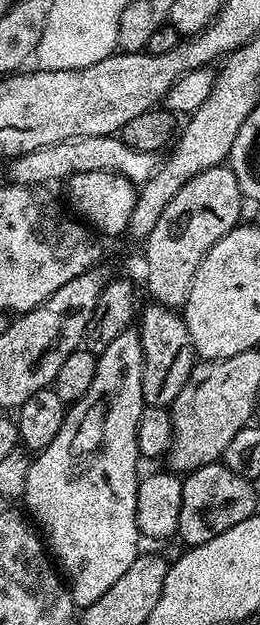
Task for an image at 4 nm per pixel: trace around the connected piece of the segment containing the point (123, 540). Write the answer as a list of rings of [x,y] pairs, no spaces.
[[[131,327],[123,330],[112,344],[105,345],[105,349],[98,352],[97,374],[93,376],[93,385],[89,385],[89,393],[85,393],[85,397],[81,397],[77,402],[67,407],[67,416],[63,418],[63,424],[60,431],[57,432],[57,437],[53,437],[53,441],[49,441],[46,449],[38,452],[32,458],[29,465],[29,478],[25,481],[25,493],[21,496],[22,502],[27,502],[27,507],[31,510],[32,516],[30,515],[30,518],[37,524],[54,562],[61,568],[62,574],[69,584],[71,600],[75,602],[76,608],[79,609],[93,605],[93,601],[97,601],[97,597],[105,597],[105,593],[112,587],[113,581],[118,581],[127,572],[129,565],[133,565],[133,561],[141,554],[141,547],[139,547],[141,536],[137,525],[137,489],[141,478],[141,470],[139,471],[141,456],[137,445],[137,425],[141,421],[141,413],[145,406],[143,390],[141,389],[143,357],[144,349],[141,347],[140,335],[138,330]]]

